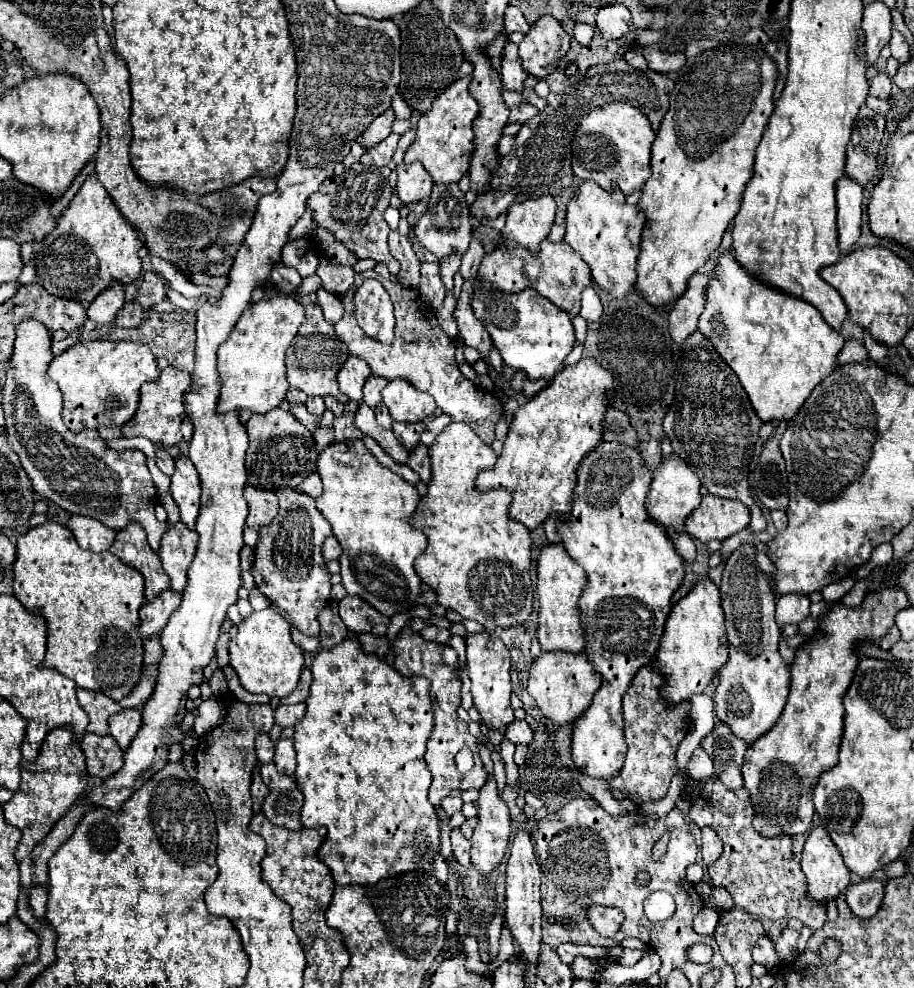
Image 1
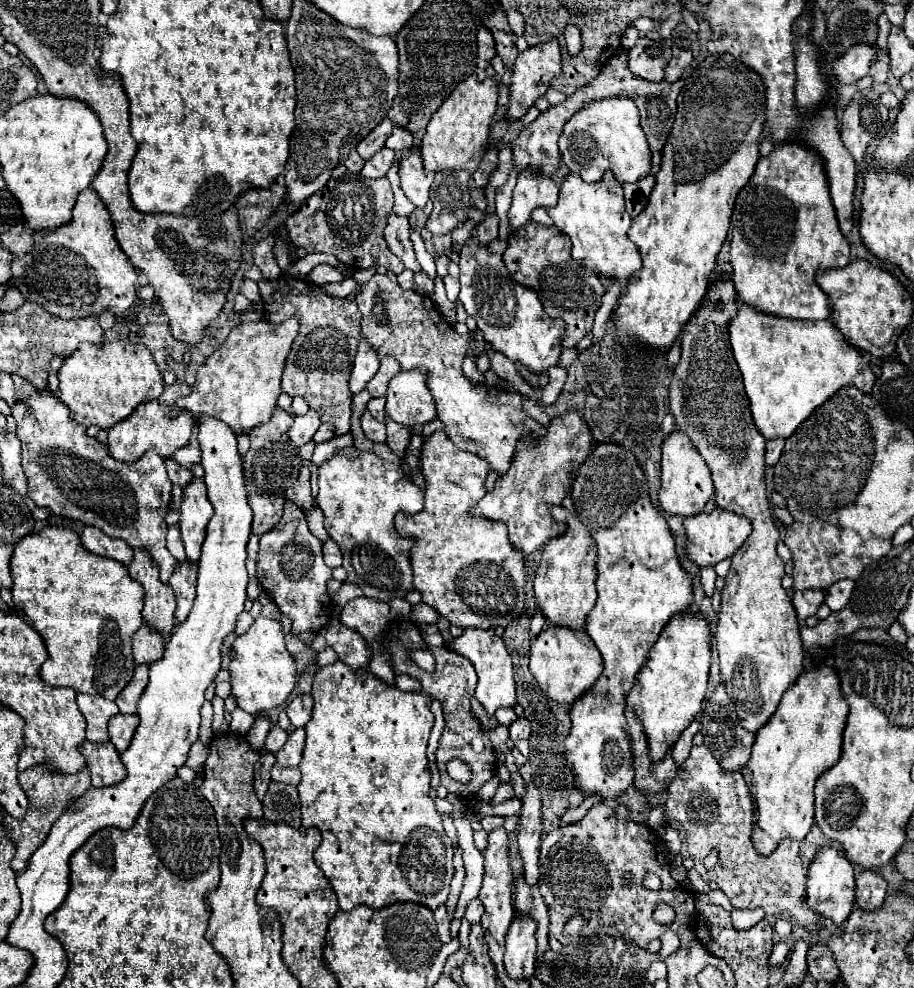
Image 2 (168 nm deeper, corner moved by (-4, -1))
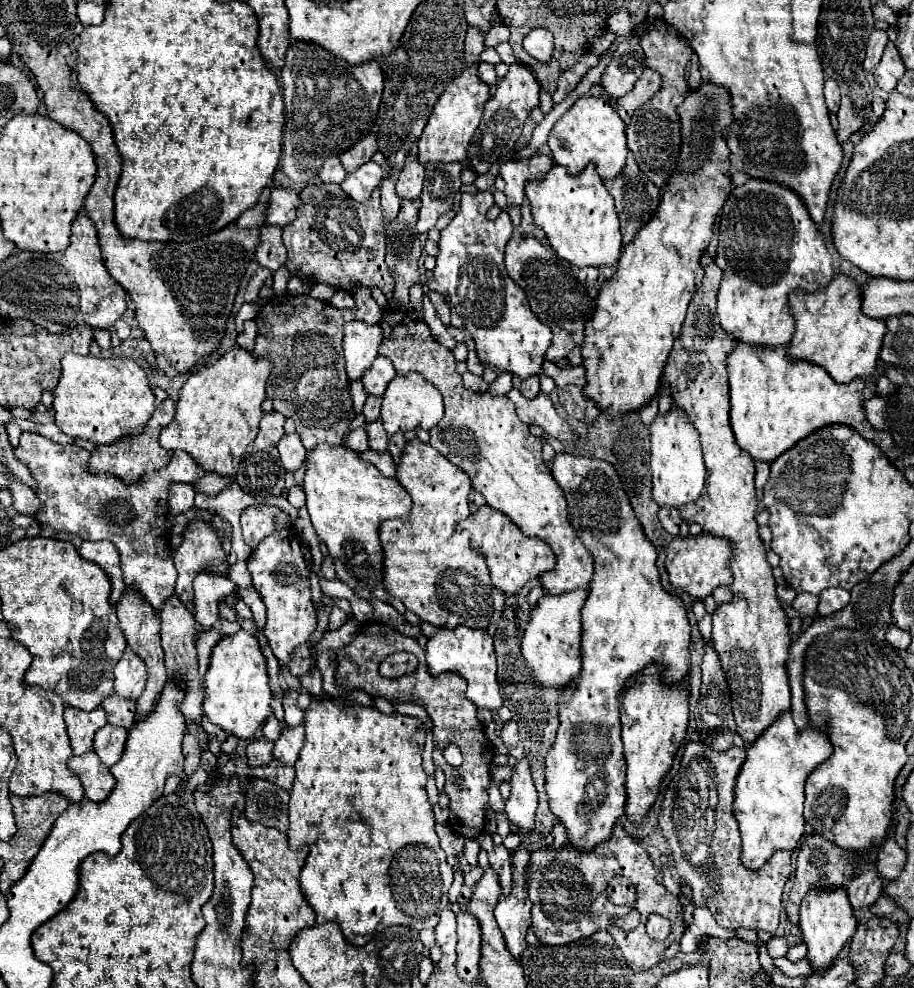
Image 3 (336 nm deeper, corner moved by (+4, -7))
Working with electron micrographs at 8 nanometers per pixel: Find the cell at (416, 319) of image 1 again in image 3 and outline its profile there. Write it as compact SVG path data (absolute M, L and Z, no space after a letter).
M382 309L378 325L384 335L380 355L392 361L398 375L410 371L422 373L444 397L446 411L442 421L430 431L430 445L470 475L472 487L486 497L490 507L506 513L524 535L544 539L552 547L556 567L540 575L544 591L558 595L588 587L594 559L568 521L564 493L542 461L542 439L534 437L530 427L516 417L512 401L508 397L468 391L456 373L452 351L432 337L430 327L422 319L414 319L406 311Z

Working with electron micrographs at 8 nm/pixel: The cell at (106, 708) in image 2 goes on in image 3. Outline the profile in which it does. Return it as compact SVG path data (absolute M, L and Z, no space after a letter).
M66 707L64 721L68 727L68 737L70 737L70 745L74 749L74 755L84 755L84 753L92 751L94 733L108 723L102 707L90 711L90 713L80 711L76 707Z

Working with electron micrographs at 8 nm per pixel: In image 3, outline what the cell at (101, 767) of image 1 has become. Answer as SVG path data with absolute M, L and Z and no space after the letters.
M94 751L70 757L68 767L80 777L86 797L90 801L104 801L114 789L114 777L110 769L104 763L100 763Z

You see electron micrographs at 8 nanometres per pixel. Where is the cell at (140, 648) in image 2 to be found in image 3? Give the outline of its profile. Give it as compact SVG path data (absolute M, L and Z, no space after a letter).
M124 651L124 657L114 667L114 691L128 699L138 699L146 687L146 665L132 653Z

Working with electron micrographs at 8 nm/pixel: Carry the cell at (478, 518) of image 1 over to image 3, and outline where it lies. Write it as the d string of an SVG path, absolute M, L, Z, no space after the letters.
M420 439L406 443L396 473L400 485L410 493L414 507L406 519L388 519L380 527L384 549L384 585L408 611L436 627L458 625L486 629L500 621L506 597L490 581L484 557L470 547L470 533L456 532L456 523L470 515L468 473L452 465L444 455Z

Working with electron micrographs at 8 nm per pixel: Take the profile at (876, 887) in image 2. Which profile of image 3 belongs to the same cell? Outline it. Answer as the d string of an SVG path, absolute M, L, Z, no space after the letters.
M874 871L860 873L860 875L852 877L852 881L848 881L846 891L848 891L848 899L850 899L850 905L854 911L868 909L882 895L880 875Z

